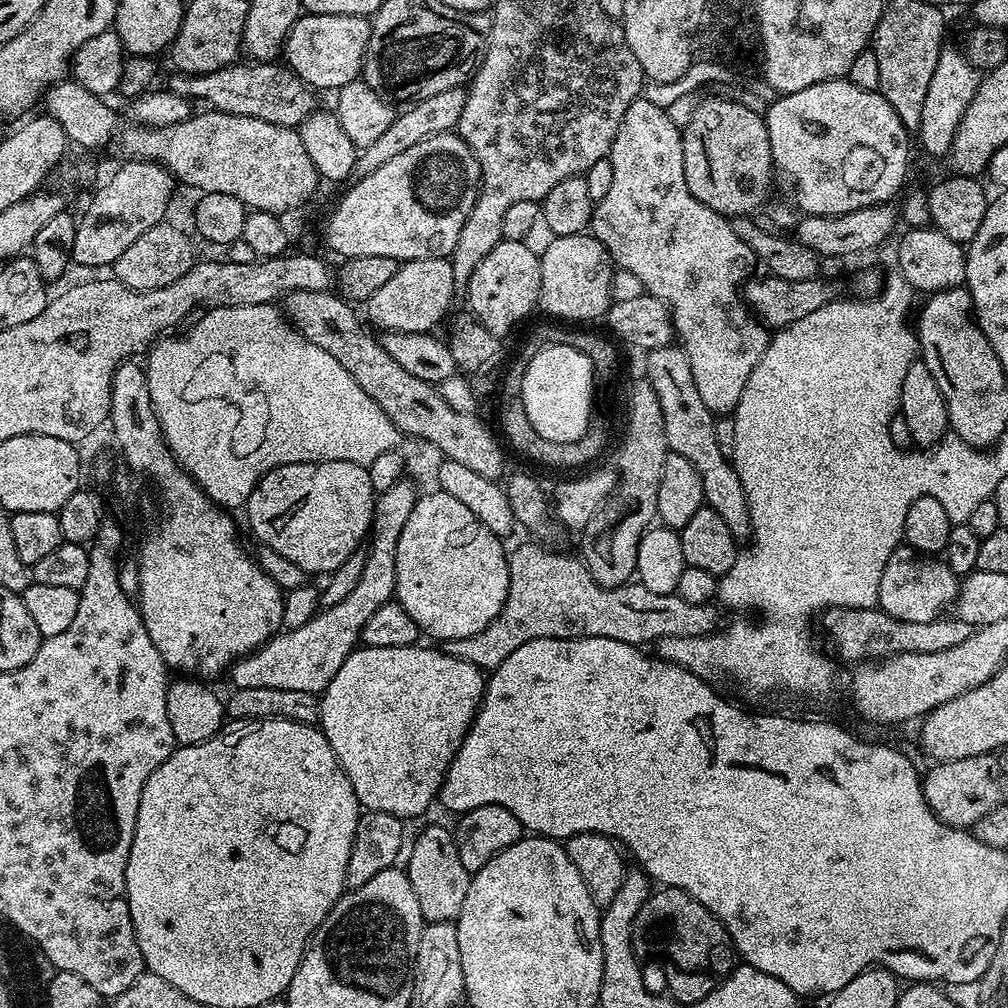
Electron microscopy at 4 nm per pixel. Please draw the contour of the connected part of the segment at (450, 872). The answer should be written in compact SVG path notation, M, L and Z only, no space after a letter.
M432 824L417 834L413 844L411 841L407 856L406 871L410 878L410 886L414 886L414 895L418 897L418 906L425 921L430 924L455 921L462 910L462 902L466 902L466 890L470 879L466 866L462 866L462 861L458 859L455 835L449 829L447 832L440 824Z

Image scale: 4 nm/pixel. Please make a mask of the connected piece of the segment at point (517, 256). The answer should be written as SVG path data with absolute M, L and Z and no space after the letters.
M501 240L470 274L466 289L471 315L476 317L490 334L501 338L515 324L520 324L540 303L540 258L537 249L527 248L523 240Z

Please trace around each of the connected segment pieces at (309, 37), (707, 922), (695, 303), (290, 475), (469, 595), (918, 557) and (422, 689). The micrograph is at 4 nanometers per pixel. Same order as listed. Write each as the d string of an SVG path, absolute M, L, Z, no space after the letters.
M304 14L293 22L292 29L284 39L282 56L287 67L295 76L302 78L309 88L338 90L361 75L371 29L369 17L366 16Z
M680 888L653 891L632 923L632 951L641 961L653 960L664 971L667 991L681 1006L690 1006L714 991L738 964L728 931L702 902Z
M646 99L635 100L630 106L630 110L626 110L626 114L618 126L618 134L614 138L610 153L610 159L614 166L614 182L606 193L606 198L602 198L592 209L590 232L591 235L598 238L598 242L602 242L602 246L606 246L606 250L612 255L612 263L617 269L625 268L638 283L644 284L643 291L647 295L658 298L662 303L667 304L668 312L672 315L675 339L678 341L679 347L683 348L690 358L690 370L694 370L694 386L698 386L698 395L702 397L702 402L706 402L706 406L713 414L732 414L735 413L738 402L742 398L742 390L746 390L746 382L750 382L750 374L754 374L754 366L758 366L762 354L766 354L766 346L770 339L769 329L753 315L742 295L741 285L750 276L748 268L757 266L758 259L751 248L734 234L729 217L722 213L716 213L709 206L703 205L687 189L686 178L683 177L681 129L670 120L665 109L654 106L654 103Z
M341 460L283 464L267 472L254 486L246 513L248 524L263 547L290 558L305 574L331 574L365 543L376 497L365 465Z
M433 490L433 492L426 493L425 496L423 493L417 499L414 510L410 510L410 518L406 518L406 526L402 526L402 534L398 538L395 599L406 610L406 614L410 614L410 618L414 618L414 622L418 625L425 637L433 636L437 640L436 642L470 638L470 634L478 634L486 626L490 626L490 622L494 622L498 610L502 610L502 606L506 602L506 594L510 586L510 578L508 577L508 552L500 544L503 544L501 537L495 536L490 530L486 530L486 526L482 526L482 522L478 522L478 518L474 518L474 514L470 514L470 509L462 506L462 502L458 502L458 498L450 498L450 494Z
M901 546L890 554L882 582L878 582L878 607L880 611L902 622L930 622L945 615L944 607L955 601L960 590L960 580L950 566L940 558L929 558L909 546Z
M357 647L320 696L318 727L330 742L330 750L334 750L346 778L350 778L361 805L370 812L394 814L405 822L411 821L411 816L422 815L439 797L444 776L480 708L486 683L485 673L470 662L454 658L439 647L420 647Z

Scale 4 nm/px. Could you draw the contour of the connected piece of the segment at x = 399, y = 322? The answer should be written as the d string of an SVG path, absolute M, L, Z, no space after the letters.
M439 256L405 260L394 278L390 278L386 286L380 287L378 294L368 299L366 308L369 318L384 332L432 332L435 324L444 315L449 315L448 307L457 294L451 259Z

